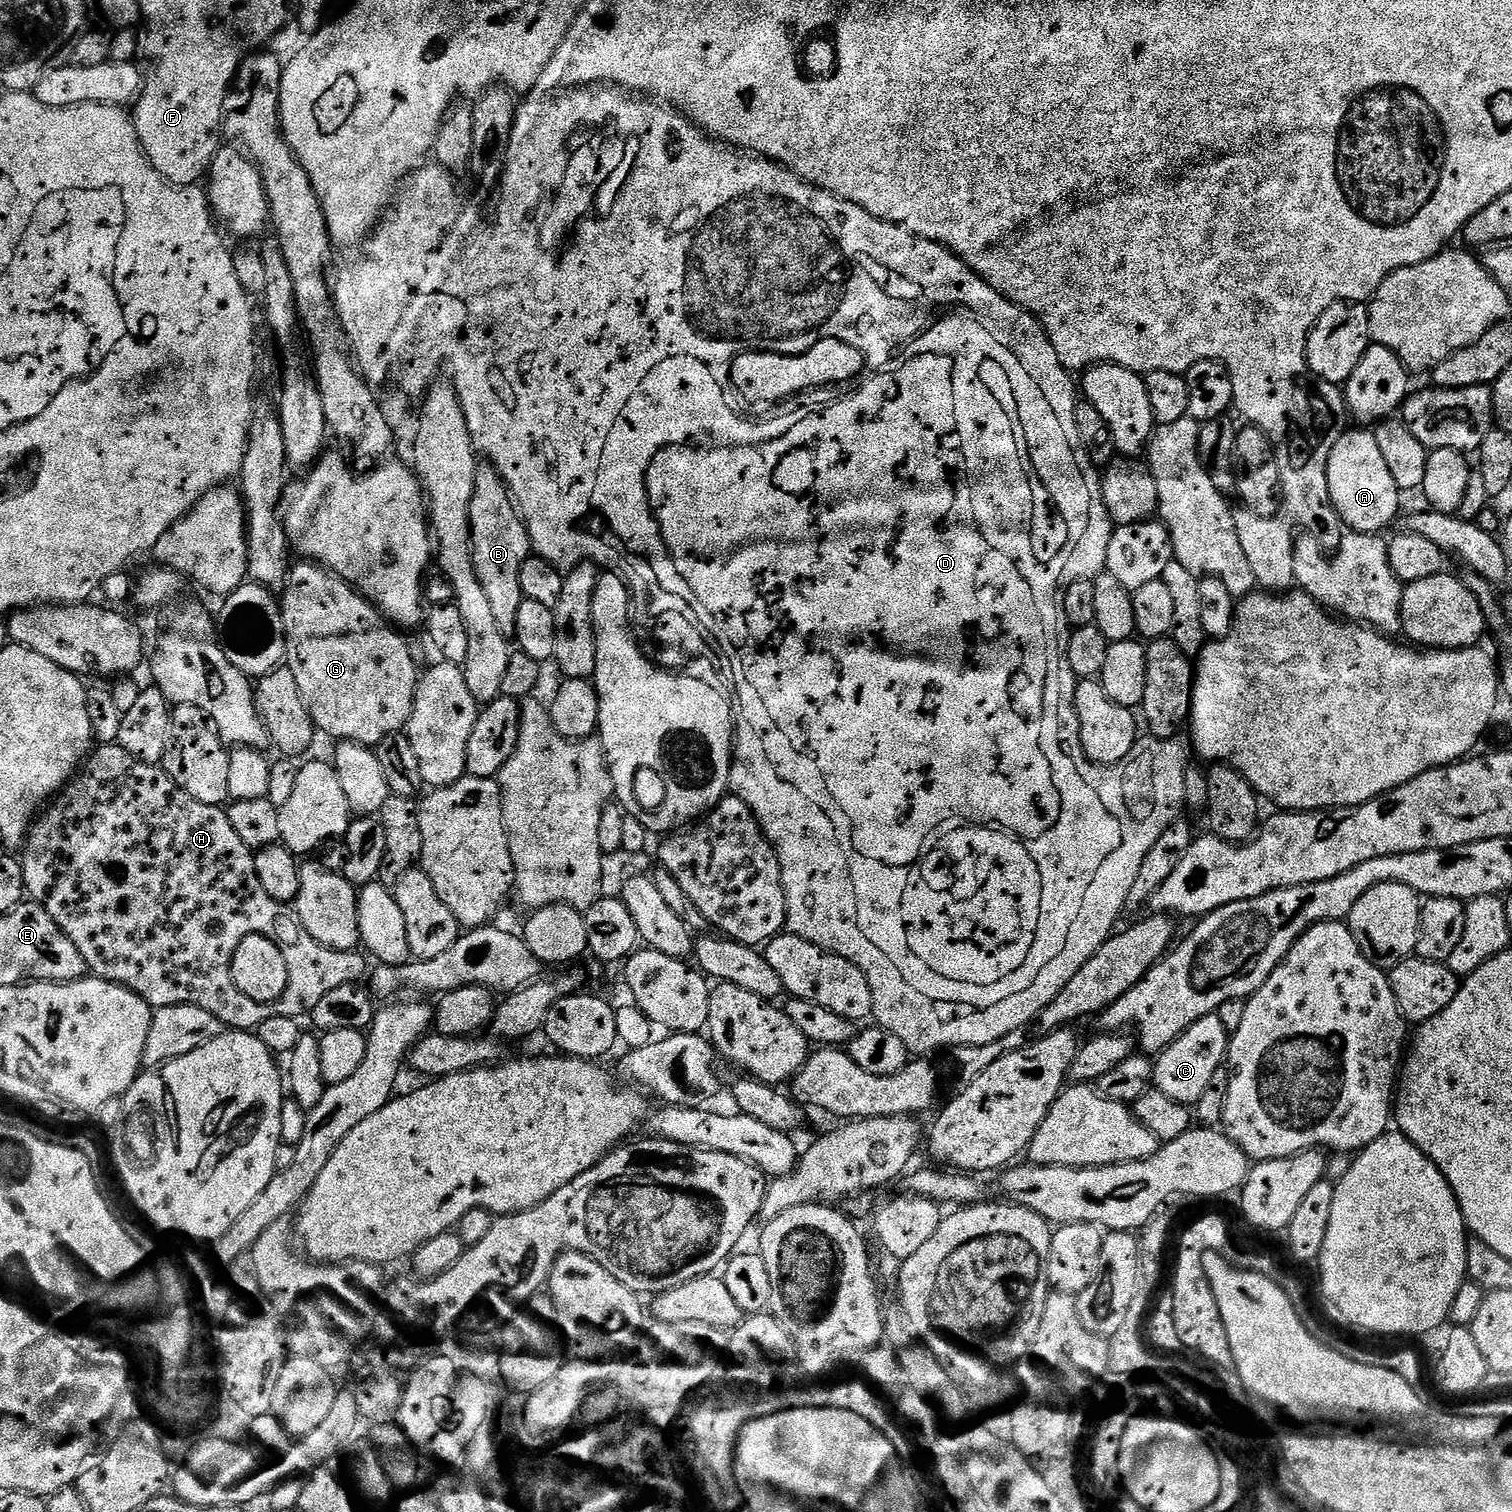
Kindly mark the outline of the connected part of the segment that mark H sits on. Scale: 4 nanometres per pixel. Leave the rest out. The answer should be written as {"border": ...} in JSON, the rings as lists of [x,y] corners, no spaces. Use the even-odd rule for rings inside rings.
{"border":[[[119,743],[99,745],[85,759],[76,775],[64,785],[55,803],[45,807],[37,815],[22,849],[22,863],[26,874],[27,895],[35,903],[41,904],[62,930],[62,934],[66,934],[66,938],[70,938],[70,942],[78,946],[78,954],[82,954],[82,958],[88,963],[88,972],[99,976],[101,980],[109,980],[128,988],[141,996],[153,1010],[183,1004],[202,1006],[202,1010],[210,1010],[214,1018],[221,1020],[225,1029],[256,1030],[262,1022],[266,1022],[266,1018],[307,1017],[314,1006],[318,1006],[318,1001],[325,994],[330,994],[330,990],[343,984],[363,981],[370,972],[370,964],[363,951],[335,952],[322,946],[314,938],[310,938],[292,904],[283,904],[266,894],[262,882],[258,882],[253,849],[248,848],[242,838],[238,838],[223,807],[190,798],[190,794],[186,794],[182,786],[168,777],[163,767],[147,764],[126,754]]]}

